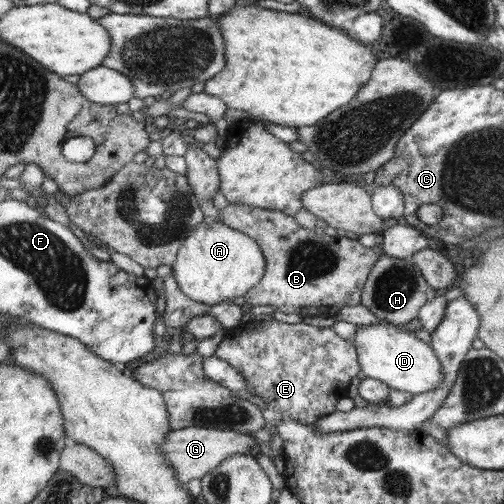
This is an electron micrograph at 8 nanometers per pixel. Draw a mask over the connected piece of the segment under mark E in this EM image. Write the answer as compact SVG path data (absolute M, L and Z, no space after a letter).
M276 319L240 323L222 339L215 355L244 377L247 391L253 395L272 425L279 422L279 414L287 414L302 424L314 424L323 416L337 411L337 401L348 397L348 384L360 374L357 347L352 340L340 337L332 327L316 327L306 323L284 323Z

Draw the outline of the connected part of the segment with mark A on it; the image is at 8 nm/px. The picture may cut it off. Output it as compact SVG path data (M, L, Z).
M204 220L185 238L171 272L188 298L213 305L244 296L265 276L265 266L264 252L253 238L222 222Z

